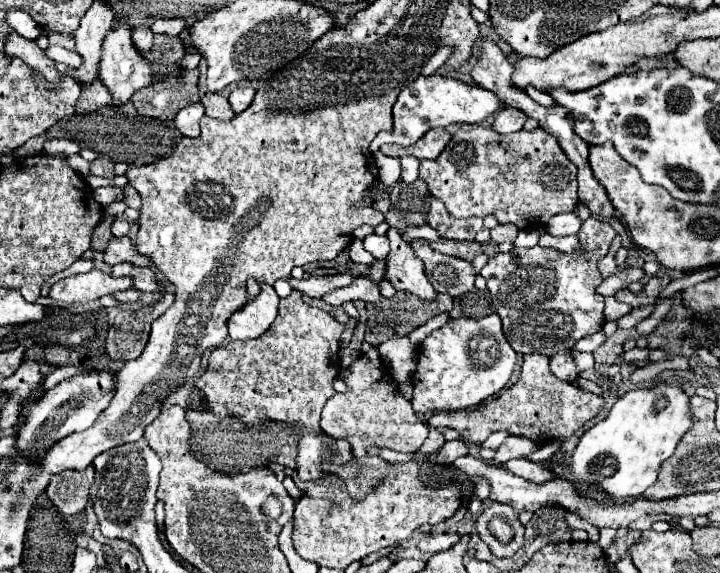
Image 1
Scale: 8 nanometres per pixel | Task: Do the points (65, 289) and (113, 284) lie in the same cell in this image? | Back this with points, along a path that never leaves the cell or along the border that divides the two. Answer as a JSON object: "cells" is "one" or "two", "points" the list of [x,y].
{"cells":"one","points":[[89,283]]}

